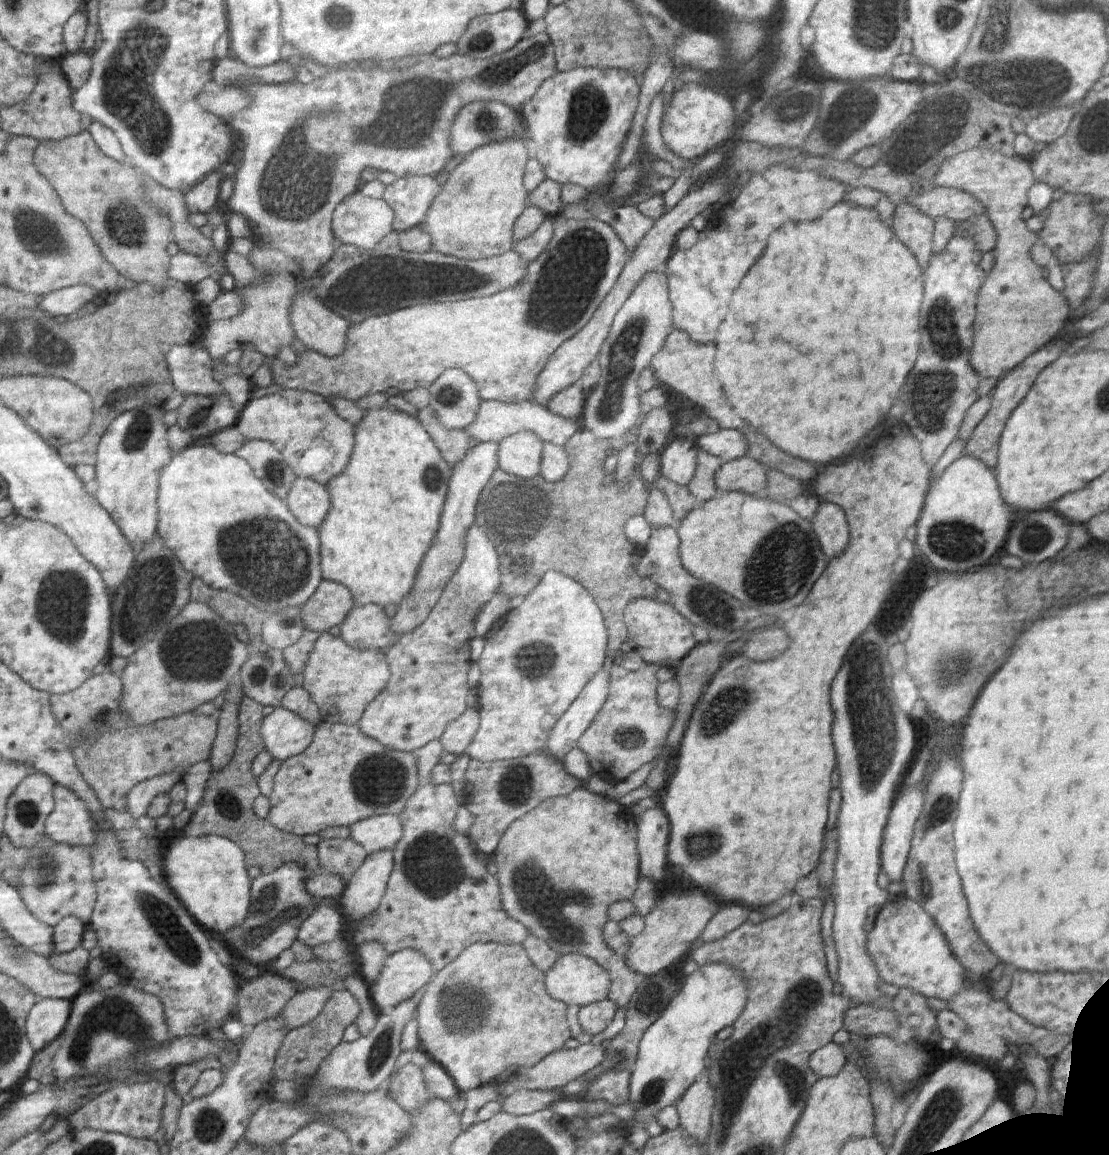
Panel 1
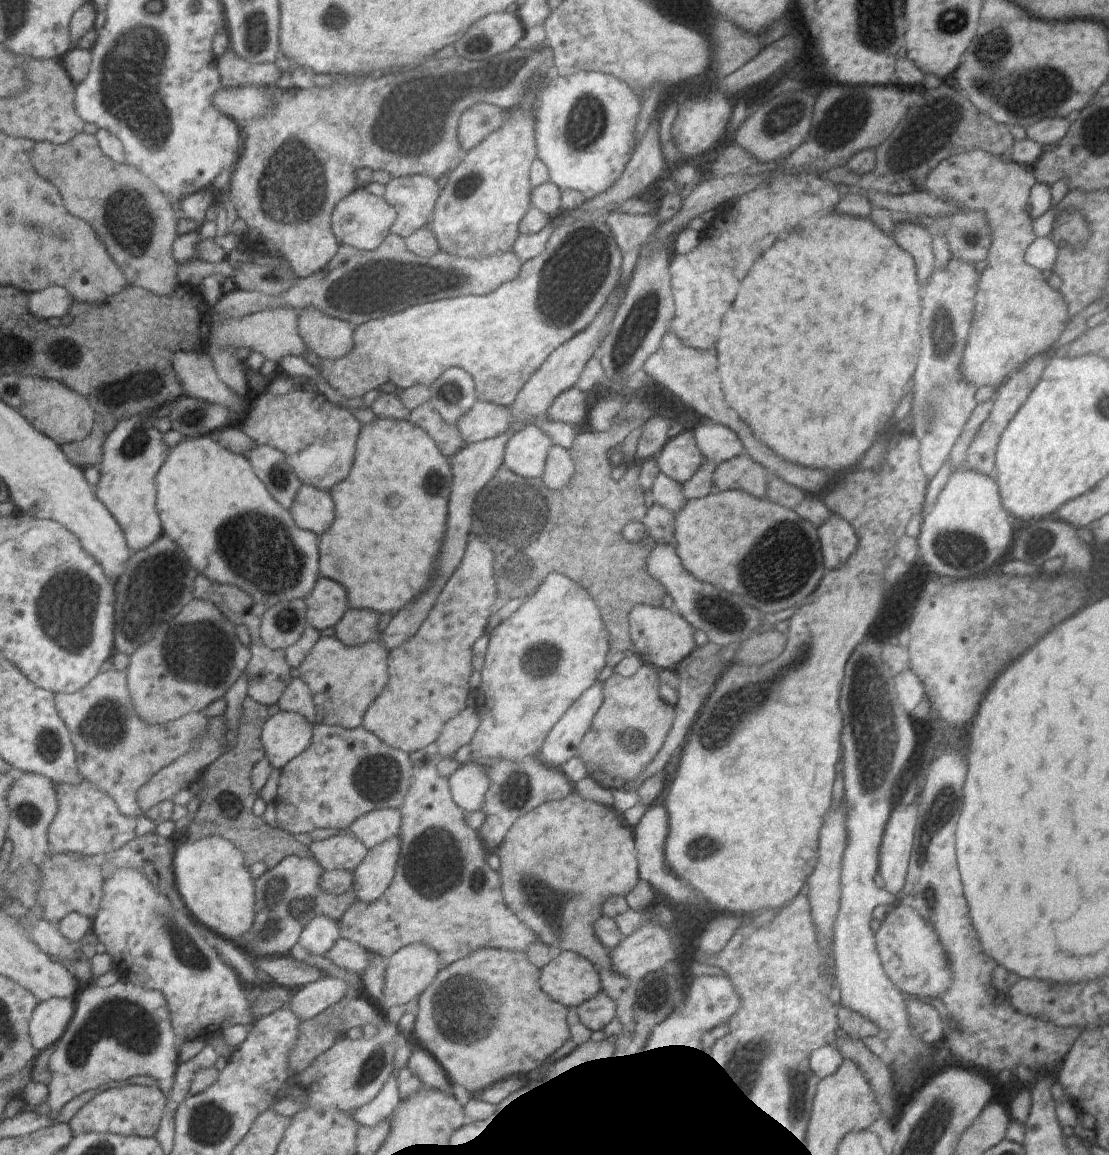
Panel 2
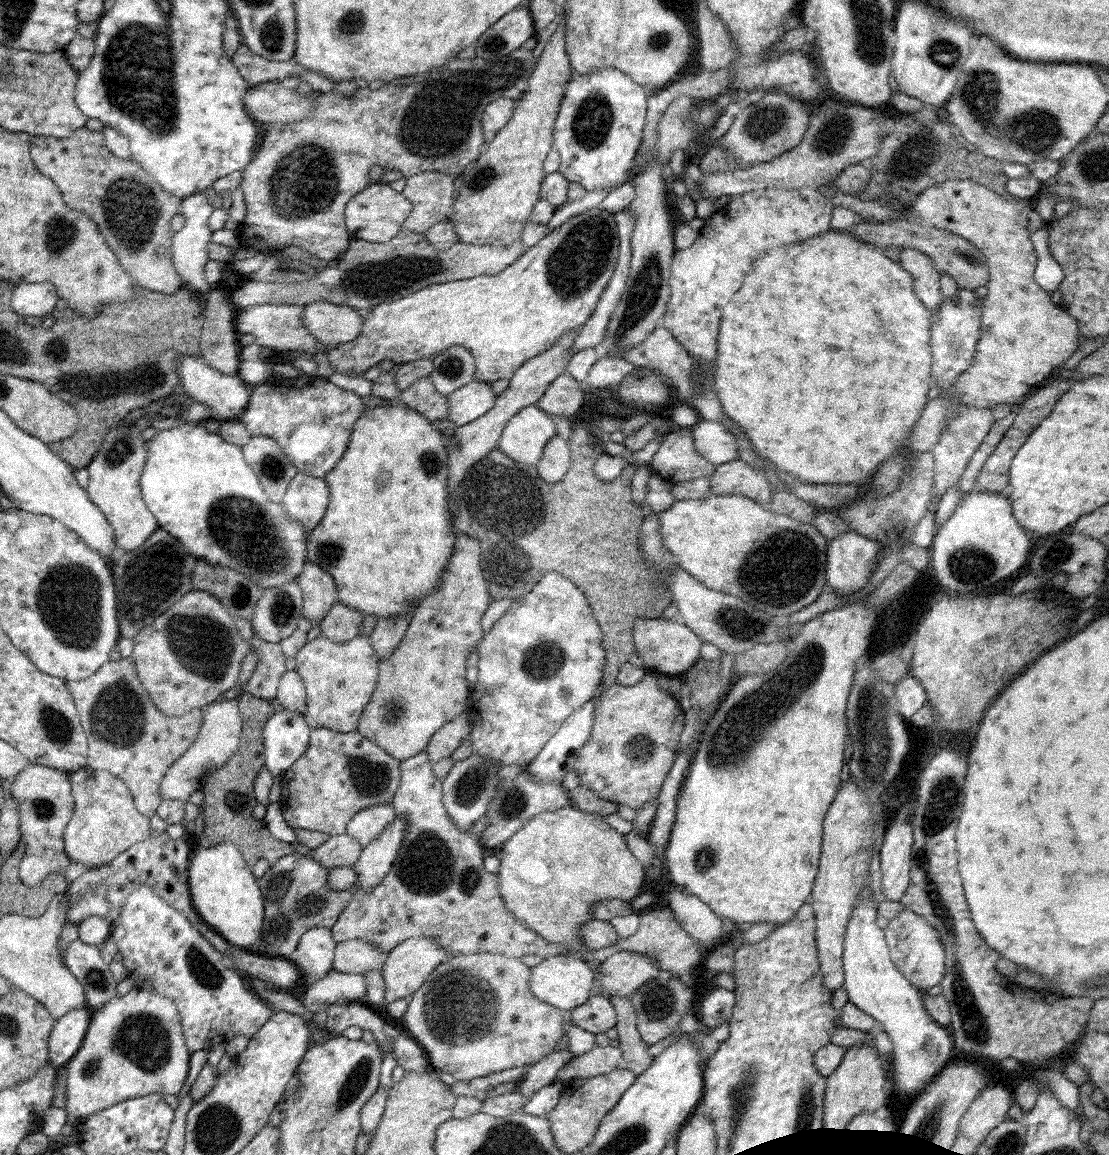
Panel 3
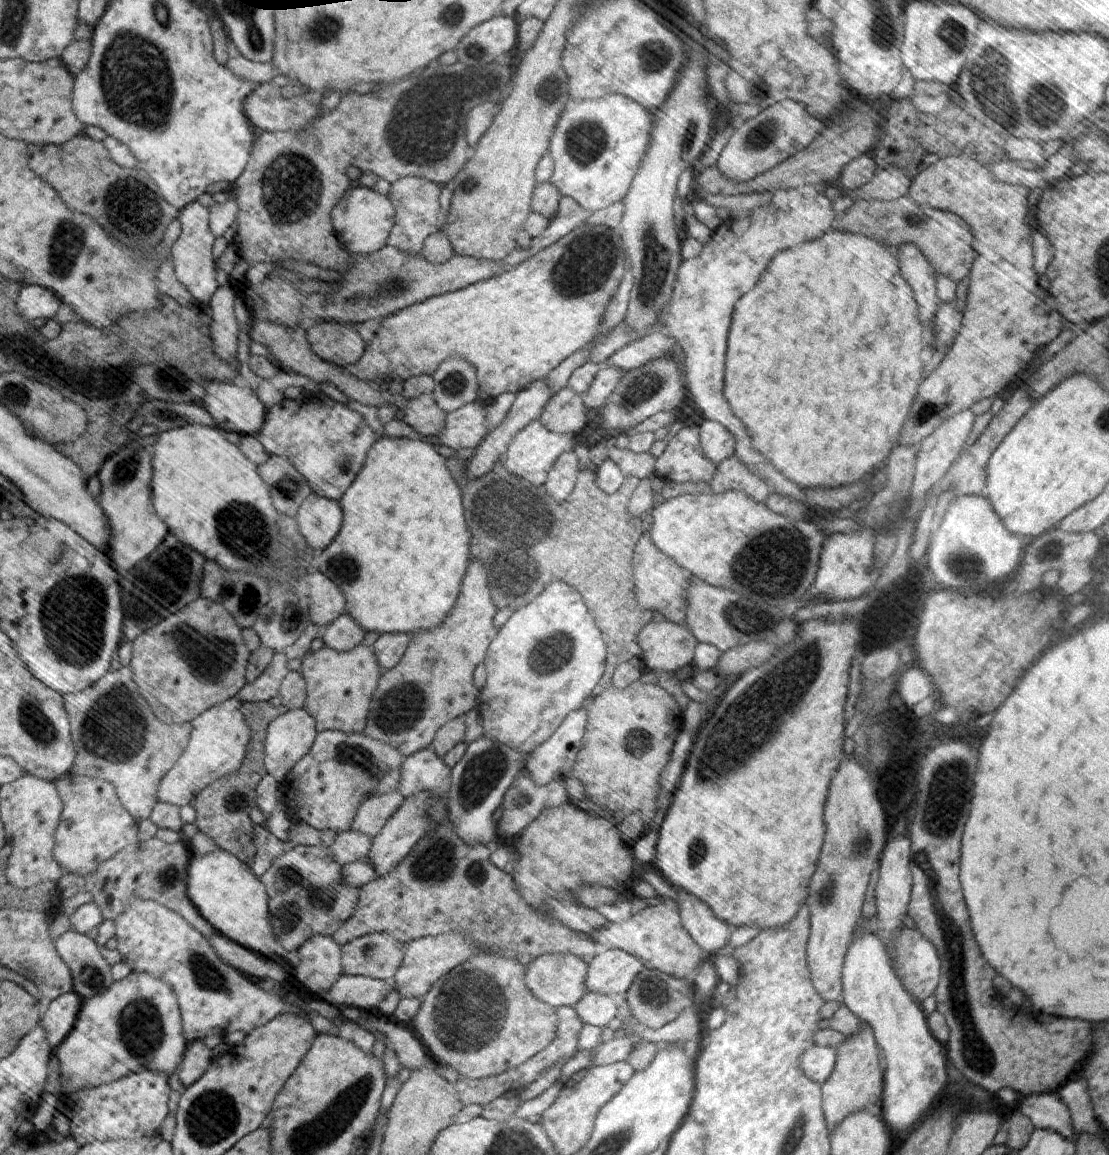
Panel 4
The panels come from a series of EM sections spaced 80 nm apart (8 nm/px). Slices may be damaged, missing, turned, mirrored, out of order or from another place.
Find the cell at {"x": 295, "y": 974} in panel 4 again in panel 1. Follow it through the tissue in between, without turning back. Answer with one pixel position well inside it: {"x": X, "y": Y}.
{"x": 327, "y": 924}

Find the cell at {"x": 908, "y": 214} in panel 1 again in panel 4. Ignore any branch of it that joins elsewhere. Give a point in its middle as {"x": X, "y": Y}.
{"x": 916, "y": 269}

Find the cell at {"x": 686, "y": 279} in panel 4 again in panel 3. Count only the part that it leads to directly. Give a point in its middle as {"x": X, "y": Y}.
{"x": 703, "y": 279}

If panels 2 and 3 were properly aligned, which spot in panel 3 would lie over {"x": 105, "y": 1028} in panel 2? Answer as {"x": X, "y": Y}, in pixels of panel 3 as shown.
{"x": 117, "y": 1044}

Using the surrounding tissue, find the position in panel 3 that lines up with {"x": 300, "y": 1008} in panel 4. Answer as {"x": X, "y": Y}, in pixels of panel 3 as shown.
{"x": 298, "y": 1010}

